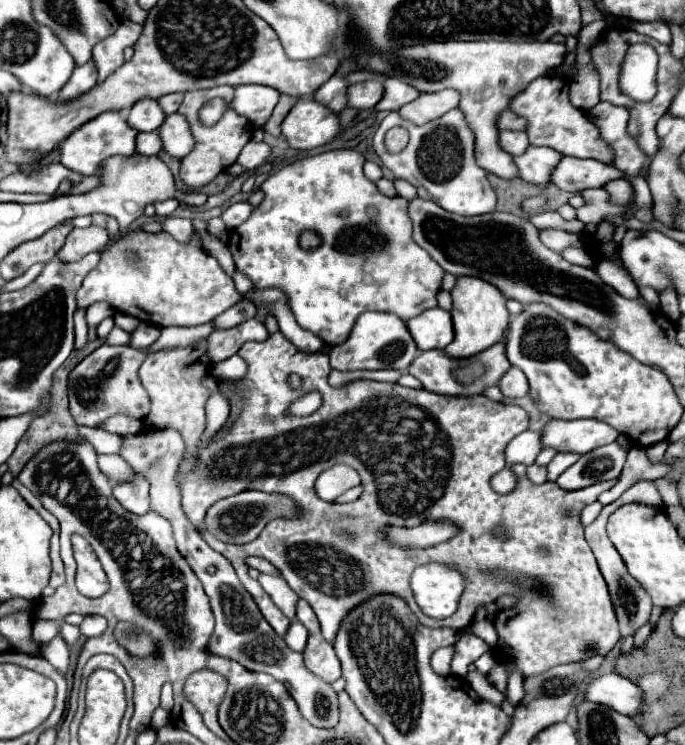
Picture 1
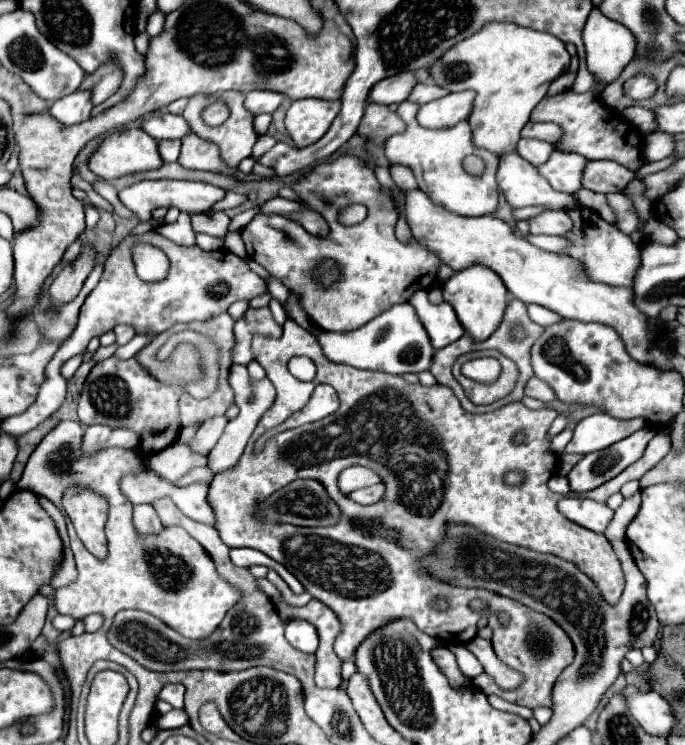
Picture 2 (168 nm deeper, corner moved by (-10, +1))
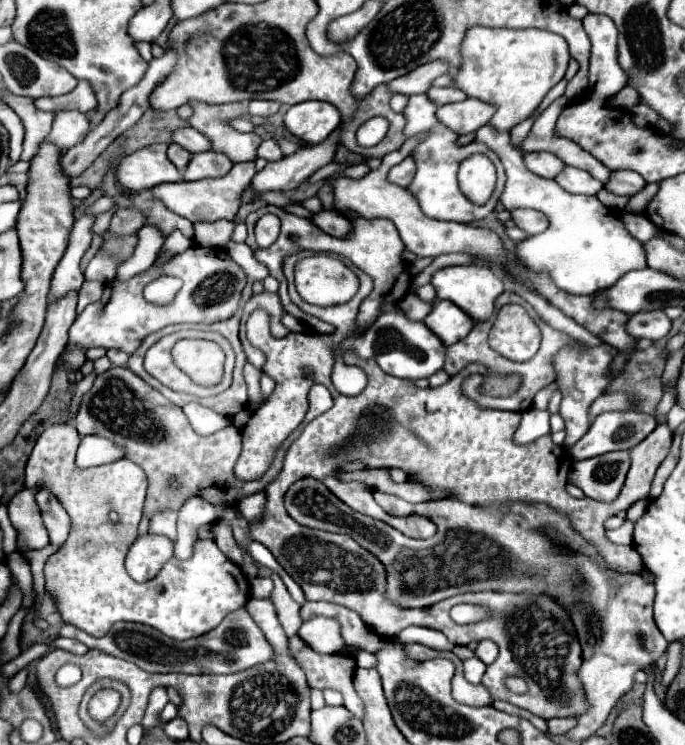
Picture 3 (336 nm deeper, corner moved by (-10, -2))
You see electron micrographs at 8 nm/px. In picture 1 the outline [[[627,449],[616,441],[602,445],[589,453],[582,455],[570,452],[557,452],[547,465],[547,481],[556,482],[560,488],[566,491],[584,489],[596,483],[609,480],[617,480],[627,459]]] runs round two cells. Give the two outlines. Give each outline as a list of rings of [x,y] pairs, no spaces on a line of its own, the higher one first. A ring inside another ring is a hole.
[[[614,441],[583,453],[574,465],[560,474],[556,483],[566,491],[576,491],[603,481],[617,480],[624,468],[627,452]]]
[[[557,452],[547,465],[547,481],[556,482],[561,473],[578,461],[580,454],[570,452]]]

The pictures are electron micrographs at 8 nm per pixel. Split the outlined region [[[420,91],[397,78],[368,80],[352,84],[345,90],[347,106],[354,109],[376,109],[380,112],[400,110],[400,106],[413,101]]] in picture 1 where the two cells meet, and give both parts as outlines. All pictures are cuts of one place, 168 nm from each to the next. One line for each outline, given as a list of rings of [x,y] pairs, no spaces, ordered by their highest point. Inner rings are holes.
[[[397,78],[382,79],[384,94],[373,109],[380,112],[391,112],[400,110],[400,106],[413,101],[420,95],[420,91],[412,88],[408,83],[397,80]]]
[[[368,80],[352,84],[345,90],[347,106],[354,109],[373,109],[384,94],[382,80]]]

